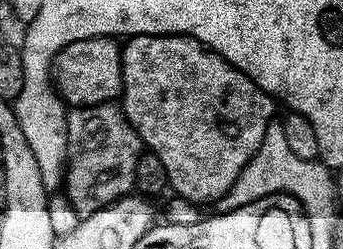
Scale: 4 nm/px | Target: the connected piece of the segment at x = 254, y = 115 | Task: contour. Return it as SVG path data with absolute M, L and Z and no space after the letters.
M140 35L139 37L131 37L122 45L122 91L120 94L120 108L126 115L127 121L131 127L136 130L141 144L145 146L151 153L155 153L160 159L160 163L164 163L166 168L166 179L171 190L177 196L182 197L186 201L201 203L201 201L221 202L222 198L230 192L232 183L236 183L236 179L240 175L242 168L252 159L252 155L260 147L260 143L264 139L266 129L270 126L271 121L275 120L274 105L275 98L269 97L265 91L261 89L252 79L248 79L234 65L229 65L224 58L216 51L212 51L208 46L197 41L194 37L185 35L163 35L161 37L153 37L152 35Z

